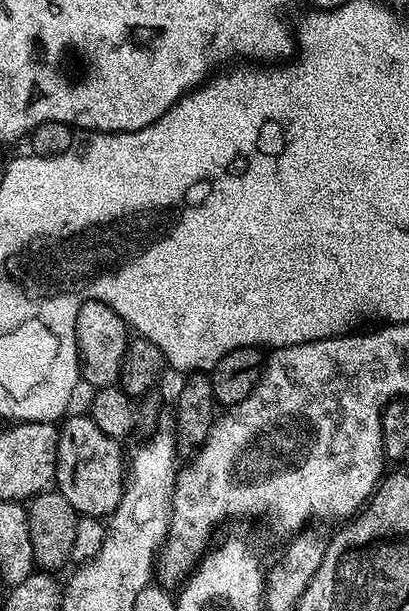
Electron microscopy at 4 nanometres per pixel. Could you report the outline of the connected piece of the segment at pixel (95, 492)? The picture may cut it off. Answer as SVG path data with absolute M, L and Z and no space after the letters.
M91 414L71 415L58 427L60 435L54 483L80 517L103 520L116 512L124 496L126 457L124 459L120 453L121 444L106 437L106 433L94 425Z

